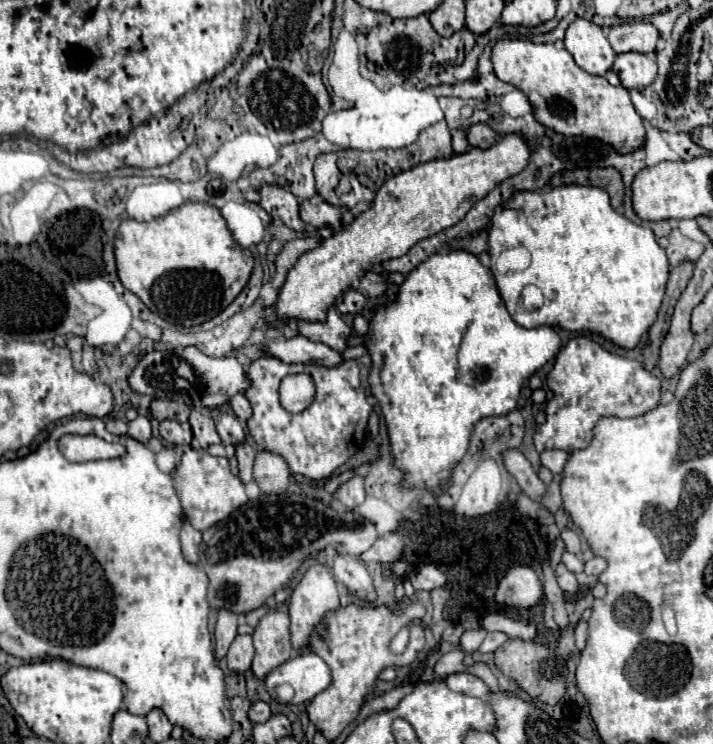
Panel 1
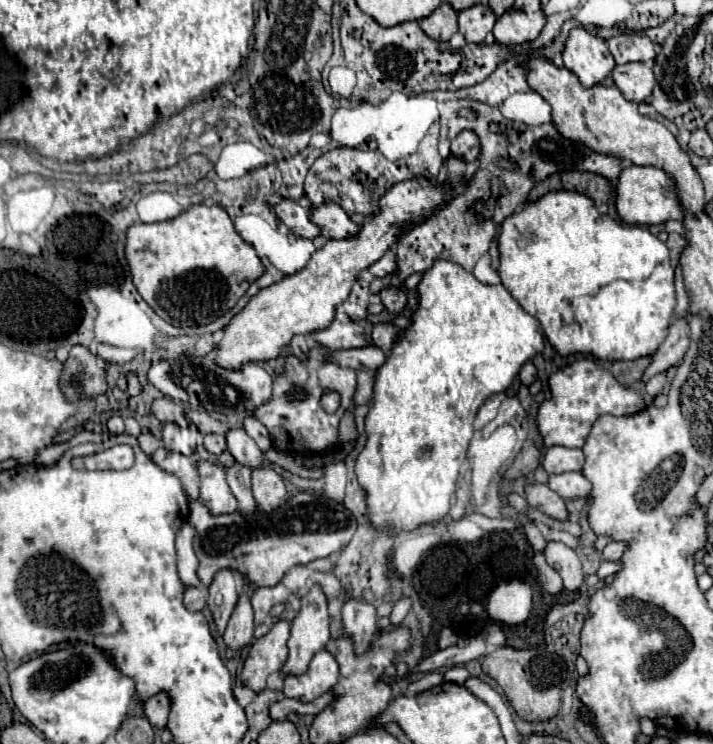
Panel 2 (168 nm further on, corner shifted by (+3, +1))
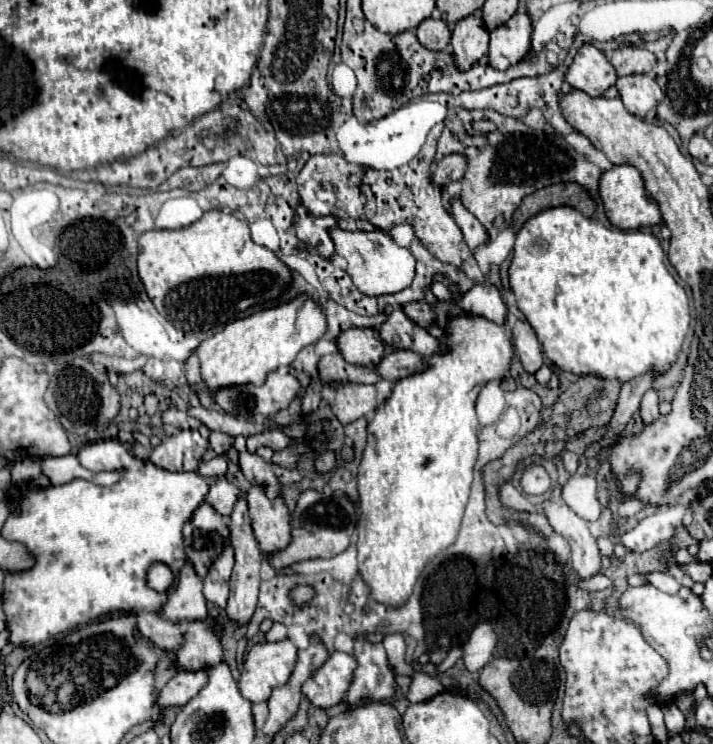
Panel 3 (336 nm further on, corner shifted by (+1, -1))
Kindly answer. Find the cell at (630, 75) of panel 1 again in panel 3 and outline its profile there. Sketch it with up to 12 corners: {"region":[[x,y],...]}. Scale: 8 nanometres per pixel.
{"region":[[649,74],[617,78],[625,108],[643,118],[663,96]]}

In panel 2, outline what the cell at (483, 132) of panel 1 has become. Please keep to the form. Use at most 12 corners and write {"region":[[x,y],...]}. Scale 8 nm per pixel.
{"region":[[463,130],[451,142],[451,156],[475,162],[479,138]]}

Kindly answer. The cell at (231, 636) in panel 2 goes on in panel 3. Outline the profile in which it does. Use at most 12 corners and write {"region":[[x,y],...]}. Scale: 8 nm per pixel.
{"region":[[245,494],[231,514],[235,568],[225,612],[249,624],[263,562]]}

